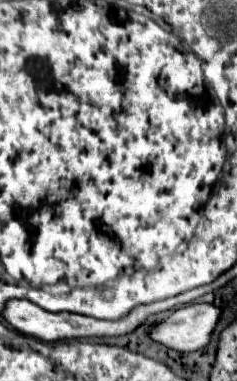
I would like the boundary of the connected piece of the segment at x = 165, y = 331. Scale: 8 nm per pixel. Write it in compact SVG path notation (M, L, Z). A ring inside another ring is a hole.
M215 304L181 306L153 330L151 338L179 352L201 350L209 346L221 312Z

